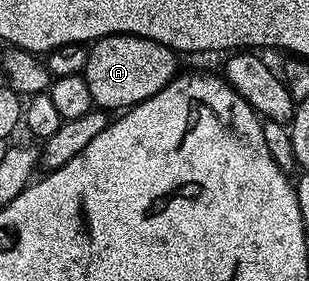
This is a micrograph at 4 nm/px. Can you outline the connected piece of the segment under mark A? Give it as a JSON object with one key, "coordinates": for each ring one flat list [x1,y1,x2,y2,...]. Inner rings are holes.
{"coordinates":[[108,35,91,44,82,74,86,85,90,85,93,104,109,113,116,113,154,97,154,93,176,78,176,59,177,52,153,39,137,35]]}

